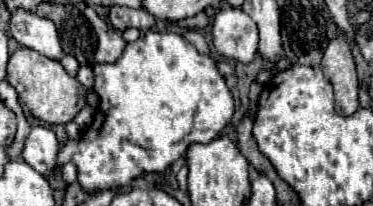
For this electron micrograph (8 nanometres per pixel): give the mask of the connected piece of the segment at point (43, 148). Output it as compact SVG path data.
M40 124L30 126L30 134L26 136L22 148L22 158L26 164L30 164L42 176L48 176L56 168L58 150L60 144L56 140L56 134L50 128Z

